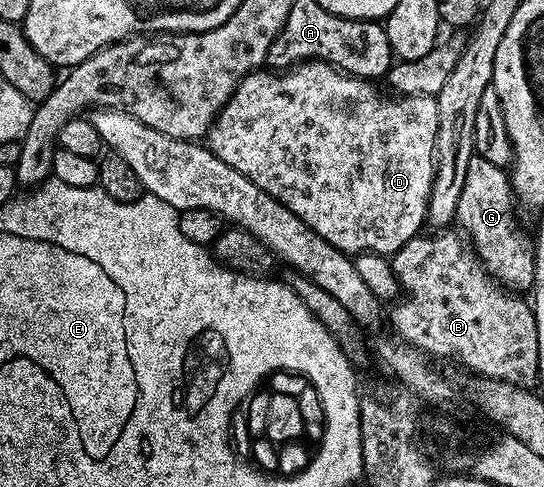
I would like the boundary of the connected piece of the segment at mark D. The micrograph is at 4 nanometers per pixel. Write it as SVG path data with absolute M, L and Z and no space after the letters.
M319 59L295 64L279 73L272 69L253 71L239 83L228 104L220 110L220 114L217 115L207 133L206 146L222 161L226 161L226 165L238 169L242 177L254 181L258 189L262 189L270 197L277 199L283 207L293 211L302 221L306 221L306 225L310 225L310 229L314 229L318 237L322 237L327 243L343 251L345 255L355 257L371 253L391 257L398 249L402 249L402 245L406 245L406 241L415 239L421 234L428 218L428 198L436 172L434 156L438 137L438 105L431 95L393 97L391 94L383 95L376 86L375 82L358 79L355 75L347 74L330 63L320 62Z

